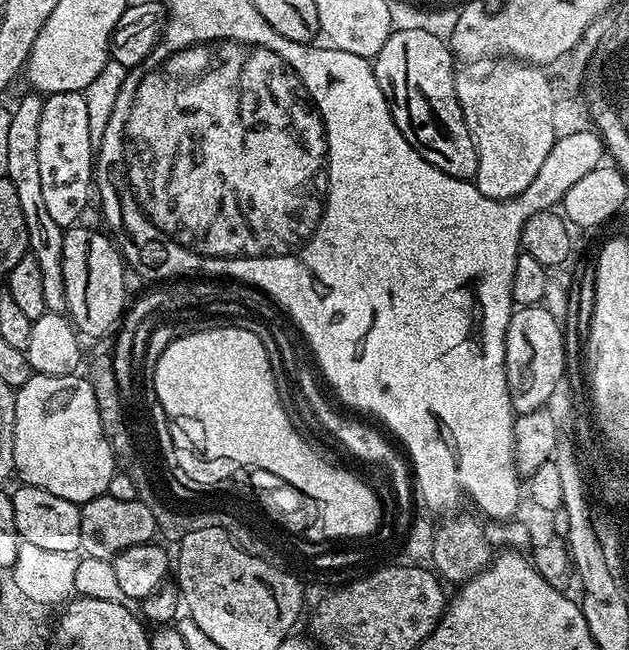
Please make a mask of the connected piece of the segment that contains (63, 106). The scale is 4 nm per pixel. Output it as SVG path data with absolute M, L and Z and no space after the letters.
M54 92L44 96L42 123L38 125L38 171L46 211L62 229L69 229L88 208L88 195L94 192L94 147L90 142L89 115L83 92Z

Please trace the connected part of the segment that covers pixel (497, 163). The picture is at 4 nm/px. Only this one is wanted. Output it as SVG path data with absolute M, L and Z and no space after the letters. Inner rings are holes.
M500 58L491 65L485 76L457 75L456 93L466 118L466 126L478 150L478 170L474 183L486 198L495 200L514 200L534 182L542 162L546 162L546 150L551 146L536 146L534 130L538 118L534 113L550 108L548 89L544 78L549 73L535 64Z

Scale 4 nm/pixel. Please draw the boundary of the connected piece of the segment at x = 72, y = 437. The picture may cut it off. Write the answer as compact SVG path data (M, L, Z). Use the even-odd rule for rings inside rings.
M38 372L15 389L14 395L12 466L15 475L20 475L19 483L50 490L50 494L79 505L105 495L112 476L118 472L118 461L102 430L98 402L94 402L94 390L87 378L80 374L51 376Z

